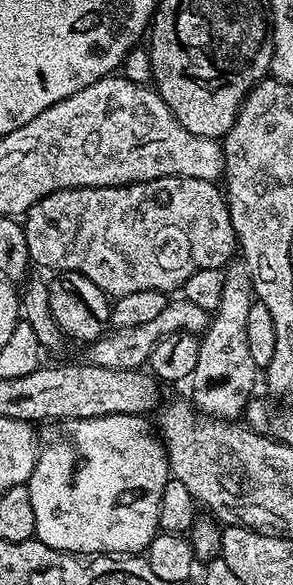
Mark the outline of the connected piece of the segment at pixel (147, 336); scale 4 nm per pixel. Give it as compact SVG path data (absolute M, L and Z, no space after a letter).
M183 298L175 299L169 299L166 310L162 310L162 314L158 314L158 318L152 319L151 322L142 322L142 326L133 328L112 330L101 336L100 339L91 341L87 345L87 363L94 366L106 366L110 370L143 369L152 359L154 346L158 346L158 342L162 342L162 338L179 332L203 334L208 329L210 313L199 306L194 306L194 302Z

